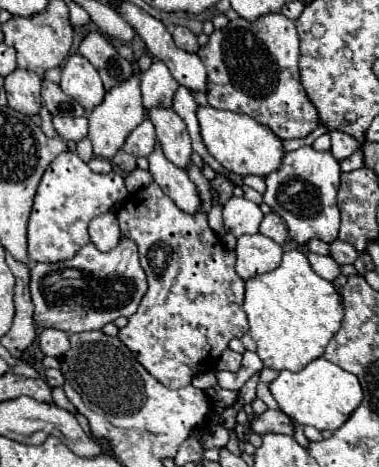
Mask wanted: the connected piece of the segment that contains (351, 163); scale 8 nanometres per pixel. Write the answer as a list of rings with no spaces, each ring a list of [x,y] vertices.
[[[357,149],[357,153],[353,153],[351,157],[341,161],[341,171],[355,171],[359,167],[363,167],[363,153],[361,153],[361,149]]]

